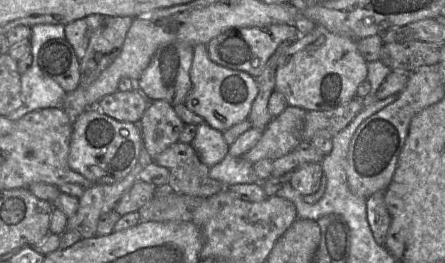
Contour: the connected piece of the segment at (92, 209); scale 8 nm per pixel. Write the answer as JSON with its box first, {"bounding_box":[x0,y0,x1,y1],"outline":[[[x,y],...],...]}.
{"bounding_box":[67,146,153,239],"outline":[[[142,146],[137,164],[124,179],[112,184],[84,188],[79,197],[77,212],[67,220],[67,230],[78,232],[82,239],[96,236],[99,217],[114,209],[120,198],[138,181],[141,170],[151,162],[153,159]]]}

